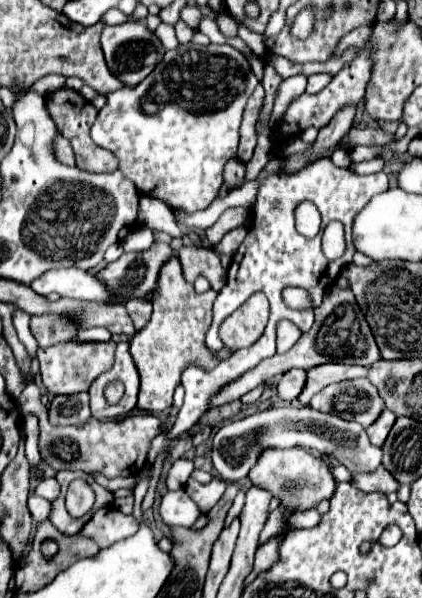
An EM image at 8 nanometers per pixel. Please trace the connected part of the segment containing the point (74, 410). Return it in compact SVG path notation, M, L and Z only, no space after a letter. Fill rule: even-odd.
M71 394L71 396L55 396L49 404L49 420L59 426L83 426L91 418L89 394Z

